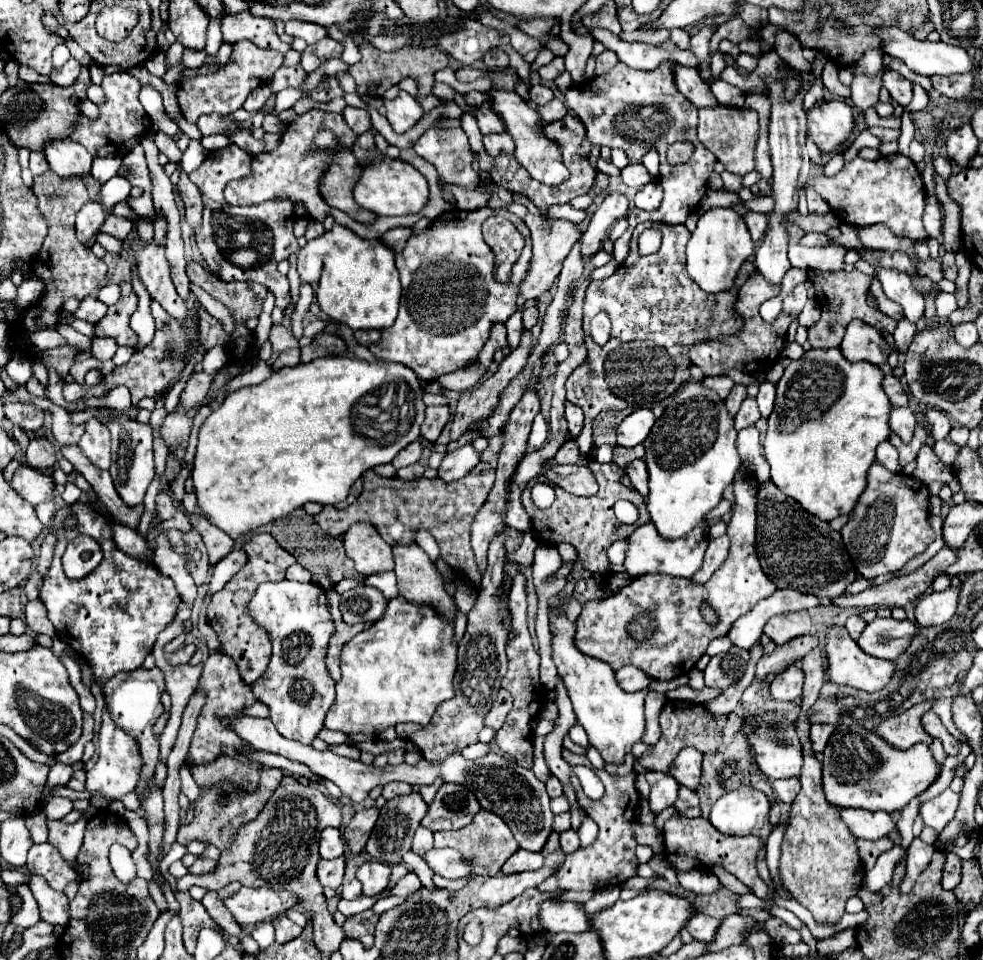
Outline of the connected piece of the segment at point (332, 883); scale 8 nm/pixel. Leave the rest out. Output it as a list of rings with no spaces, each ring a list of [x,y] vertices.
[[[338,856],[334,860],[320,860],[318,862],[318,878],[322,886],[338,890],[344,878],[344,856]]]

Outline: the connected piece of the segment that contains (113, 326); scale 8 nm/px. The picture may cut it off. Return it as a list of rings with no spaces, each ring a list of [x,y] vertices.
[[[122,282],[120,300],[108,308],[108,314],[96,324],[96,336],[110,336],[118,346],[136,346],[136,334],[130,328],[130,316],[136,310],[136,294],[130,282]]]

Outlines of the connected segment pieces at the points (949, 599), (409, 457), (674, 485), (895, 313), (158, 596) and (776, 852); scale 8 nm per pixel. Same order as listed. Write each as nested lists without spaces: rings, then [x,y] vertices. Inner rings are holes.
[[[950,586],[944,592],[932,592],[932,594],[924,594],[922,598],[918,598],[916,608],[914,608],[916,624],[924,628],[924,626],[936,626],[936,624],[948,622],[956,612],[958,590],[960,588]]]
[[[416,440],[416,442],[412,442],[410,446],[406,446],[406,450],[400,450],[400,452],[396,454],[392,466],[394,466],[396,470],[402,468],[402,466],[410,466],[410,464],[418,462],[420,456],[422,456],[422,444]]]
[[[686,384],[662,404],[666,404],[664,414],[644,440],[650,474],[646,510],[658,534],[664,540],[676,540],[694,530],[722,500],[724,488],[734,480],[742,460],[734,446],[738,434],[734,420],[716,392],[702,384]]]
[[[874,278],[874,280],[872,280],[870,290],[872,290],[872,294],[874,294],[876,302],[878,302],[880,312],[884,312],[886,316],[890,316],[890,318],[894,318],[896,322],[900,322],[900,320],[902,320],[902,308],[900,308],[898,304],[894,304],[890,298],[886,298],[886,294],[884,294],[882,284],[878,282],[878,278]]]
[[[76,502],[72,506],[60,508],[54,514],[52,528],[58,532],[58,544],[54,550],[52,566],[46,572],[44,584],[40,588],[40,600],[48,610],[48,618],[54,624],[58,638],[66,642],[76,654],[80,654],[92,666],[94,678],[102,682],[118,672],[130,672],[142,666],[144,658],[152,652],[156,636],[174,620],[182,598],[172,578],[160,574],[156,566],[118,552],[116,544],[112,544],[110,525],[114,521],[99,508],[99,504]],[[68,514],[76,516],[75,528],[66,528],[64,525]],[[78,534],[90,536],[99,544],[102,542],[104,558],[94,572],[80,580],[72,580],[64,574],[60,558],[66,544]],[[102,536],[112,540],[106,544],[106,540],[100,540]]]
[[[788,820],[782,822],[780,826],[776,826],[772,830],[772,834],[768,836],[768,842],[766,842],[766,864],[768,864],[768,870],[770,870],[770,875],[775,886],[782,885],[779,877],[780,842],[784,838],[786,826],[788,826]]]

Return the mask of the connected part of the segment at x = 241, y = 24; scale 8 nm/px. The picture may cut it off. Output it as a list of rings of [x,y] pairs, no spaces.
[[[240,12],[234,16],[224,16],[222,18],[222,38],[226,44],[240,42],[240,40],[252,40],[256,46],[262,48],[272,48],[278,52],[286,52],[290,44],[282,42],[276,36],[274,22],[268,18],[256,18],[250,12]]]

